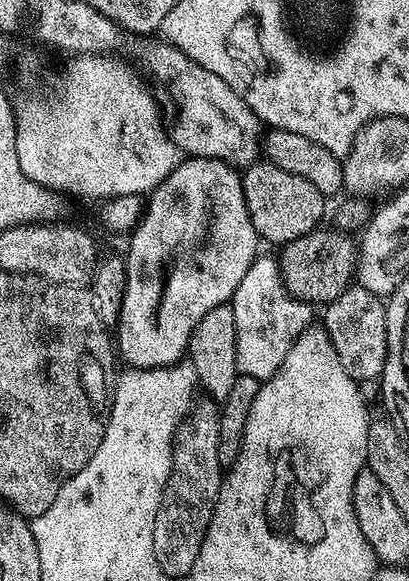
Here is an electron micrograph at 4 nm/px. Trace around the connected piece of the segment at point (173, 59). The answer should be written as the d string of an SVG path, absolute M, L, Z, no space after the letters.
M163 40L145 45L139 52L139 58L142 66L166 86L179 108L169 135L182 153L193 158L225 161L238 168L248 167L260 157L259 137L263 132L263 122L223 78L205 70L180 48Z

